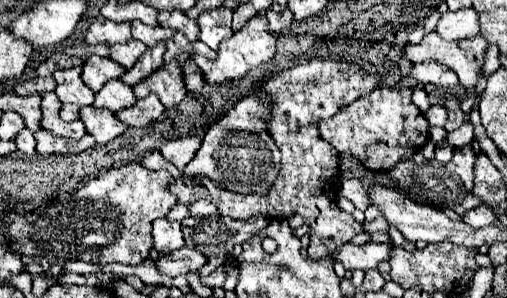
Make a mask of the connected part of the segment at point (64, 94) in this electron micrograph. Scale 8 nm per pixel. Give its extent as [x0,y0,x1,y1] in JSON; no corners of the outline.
[54,66,94,122]

